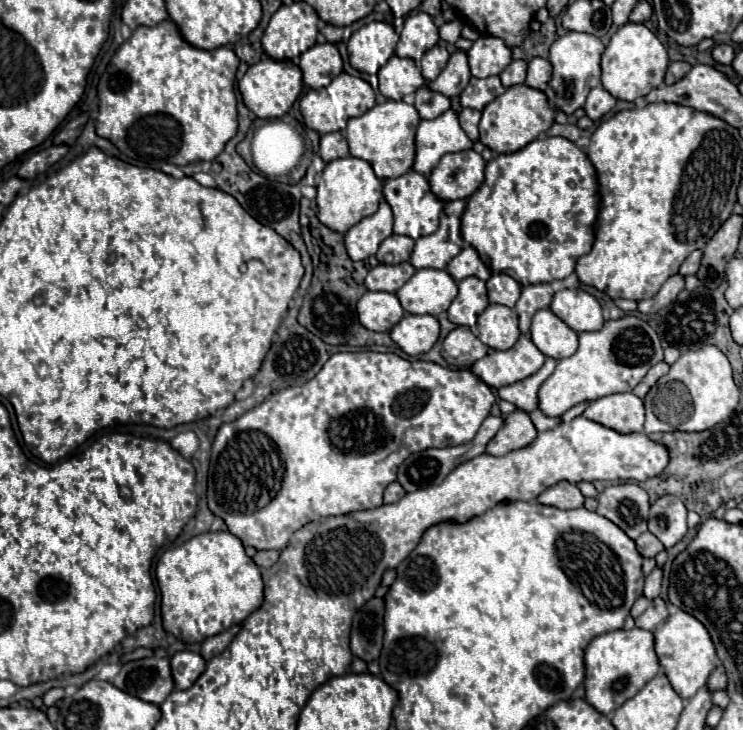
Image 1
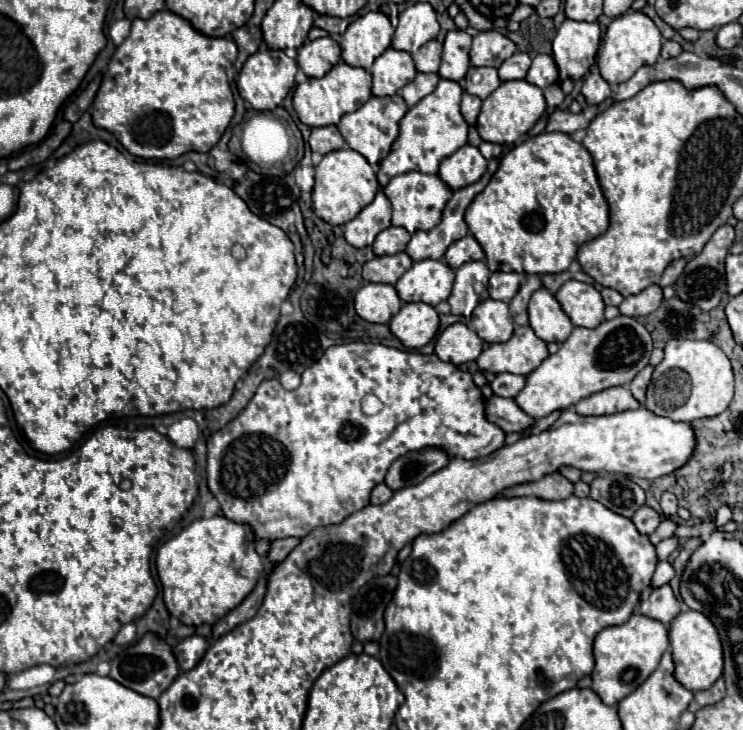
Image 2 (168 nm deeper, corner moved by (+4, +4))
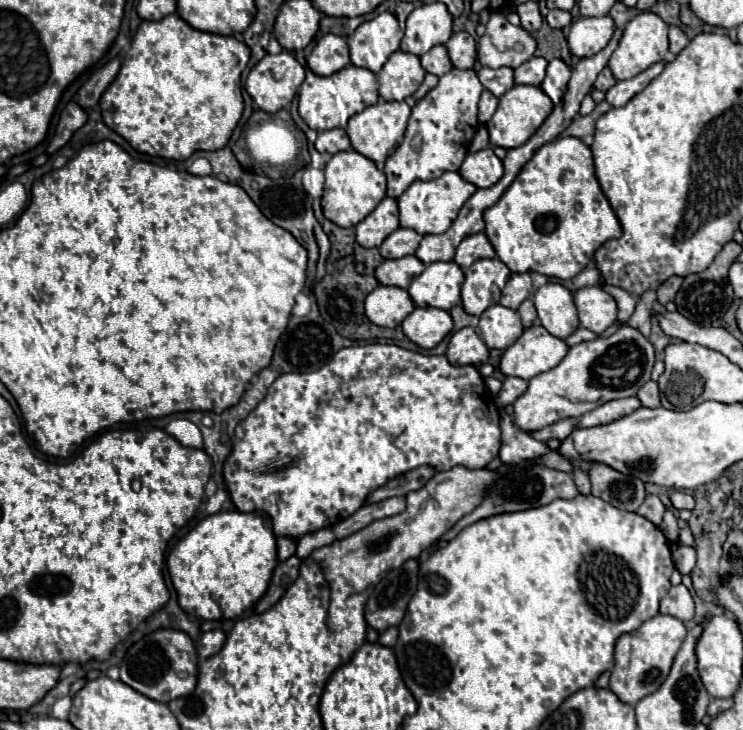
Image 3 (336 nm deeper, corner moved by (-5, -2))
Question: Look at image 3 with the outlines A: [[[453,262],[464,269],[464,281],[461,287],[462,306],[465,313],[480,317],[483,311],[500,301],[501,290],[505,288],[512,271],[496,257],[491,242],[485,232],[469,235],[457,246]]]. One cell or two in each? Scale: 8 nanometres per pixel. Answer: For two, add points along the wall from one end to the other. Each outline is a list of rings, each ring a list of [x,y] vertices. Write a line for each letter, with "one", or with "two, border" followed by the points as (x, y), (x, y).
A: two, border (495, 256), (491, 258), (478, 258), (464, 270)

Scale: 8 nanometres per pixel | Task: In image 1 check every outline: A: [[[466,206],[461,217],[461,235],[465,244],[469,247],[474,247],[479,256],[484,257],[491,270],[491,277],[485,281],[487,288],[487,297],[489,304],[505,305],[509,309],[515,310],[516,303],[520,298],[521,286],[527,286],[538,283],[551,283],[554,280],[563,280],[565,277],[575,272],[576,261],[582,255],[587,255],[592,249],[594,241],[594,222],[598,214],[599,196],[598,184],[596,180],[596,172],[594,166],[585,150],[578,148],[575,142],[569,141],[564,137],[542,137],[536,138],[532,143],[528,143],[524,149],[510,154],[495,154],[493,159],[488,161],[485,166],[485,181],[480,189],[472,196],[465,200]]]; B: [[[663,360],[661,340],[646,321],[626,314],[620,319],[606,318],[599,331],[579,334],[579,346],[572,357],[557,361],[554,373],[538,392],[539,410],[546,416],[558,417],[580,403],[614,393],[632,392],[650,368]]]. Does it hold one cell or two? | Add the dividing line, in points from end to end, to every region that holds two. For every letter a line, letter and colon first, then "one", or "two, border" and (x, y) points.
A: two, border (491, 272), (505, 272), (520, 286)
B: one

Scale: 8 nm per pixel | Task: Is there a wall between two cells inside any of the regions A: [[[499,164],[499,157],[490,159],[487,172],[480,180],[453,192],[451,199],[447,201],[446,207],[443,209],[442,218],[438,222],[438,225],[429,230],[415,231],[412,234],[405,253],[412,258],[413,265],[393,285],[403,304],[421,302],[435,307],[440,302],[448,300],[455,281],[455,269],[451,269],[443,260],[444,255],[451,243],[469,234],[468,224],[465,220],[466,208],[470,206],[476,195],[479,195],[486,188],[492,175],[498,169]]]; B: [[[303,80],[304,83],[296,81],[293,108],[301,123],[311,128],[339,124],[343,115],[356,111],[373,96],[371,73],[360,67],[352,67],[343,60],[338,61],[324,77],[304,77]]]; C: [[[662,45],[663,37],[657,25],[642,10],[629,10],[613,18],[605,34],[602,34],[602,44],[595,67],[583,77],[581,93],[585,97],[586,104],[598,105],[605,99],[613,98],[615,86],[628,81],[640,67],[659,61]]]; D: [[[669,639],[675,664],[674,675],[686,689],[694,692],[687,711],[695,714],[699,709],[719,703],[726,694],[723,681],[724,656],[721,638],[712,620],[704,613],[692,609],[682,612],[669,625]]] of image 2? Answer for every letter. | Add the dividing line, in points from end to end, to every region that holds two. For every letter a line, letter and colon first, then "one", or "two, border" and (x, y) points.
A: two, border (442, 260), (424, 258), (413, 262)
B: one
C: two, border (595, 67), (599, 70), (599, 74), (613, 87)
D: two, border (722, 678), (718, 678), (709, 688), (694, 692)

